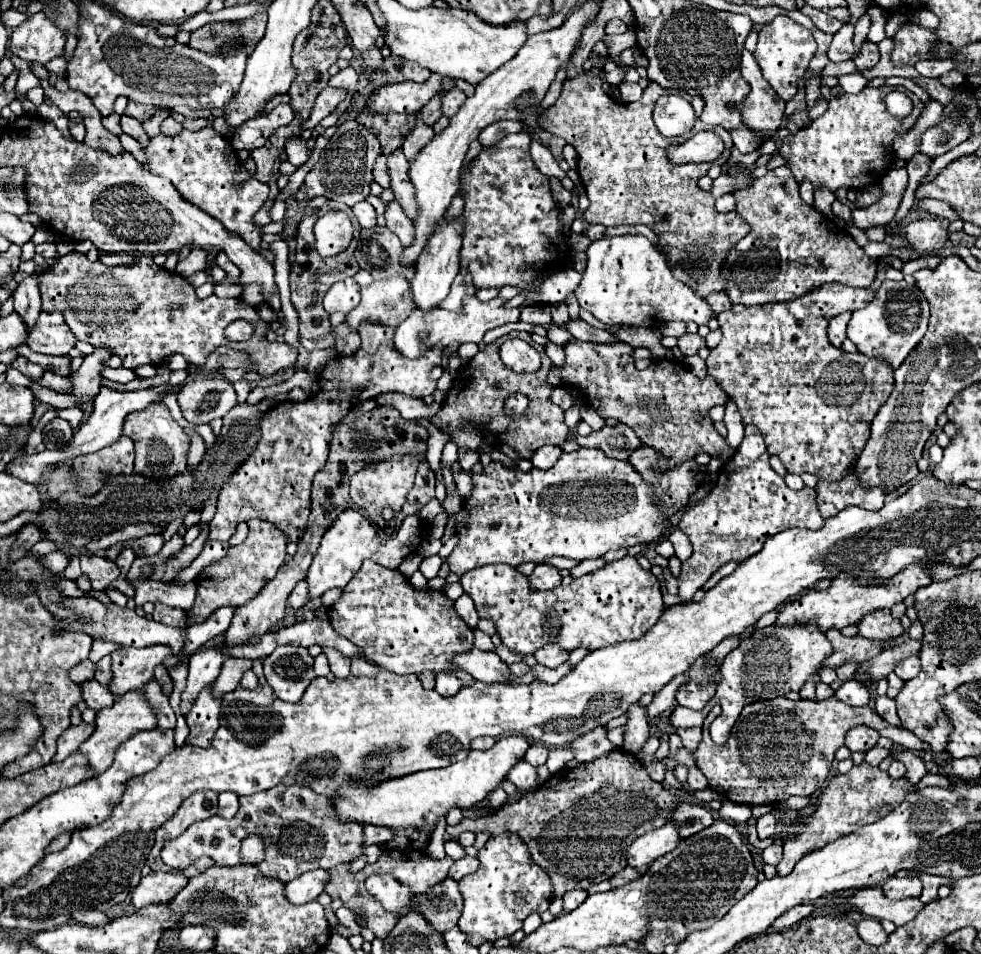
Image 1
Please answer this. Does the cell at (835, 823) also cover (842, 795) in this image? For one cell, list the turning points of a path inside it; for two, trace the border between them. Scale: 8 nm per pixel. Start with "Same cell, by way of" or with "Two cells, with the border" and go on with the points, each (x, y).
Same cell, by way of (834, 809)

